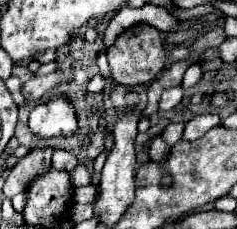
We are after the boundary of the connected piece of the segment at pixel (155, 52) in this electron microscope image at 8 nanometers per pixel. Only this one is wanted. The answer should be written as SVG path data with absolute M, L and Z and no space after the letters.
M147 24L131 26L123 34L119 34L119 38L115 40L115 46L111 46L111 76L115 78L117 84L123 84L123 86L149 84L165 68L165 62L167 62L165 52L173 60L187 60L187 56L189 56L189 50L183 46L175 46L171 50L165 50L163 36L153 26L147 26Z

